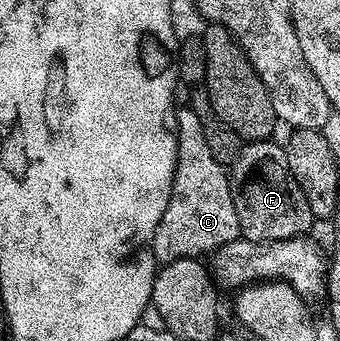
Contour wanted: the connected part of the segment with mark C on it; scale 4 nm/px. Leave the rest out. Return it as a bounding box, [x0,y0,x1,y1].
[151,106,240,264]

